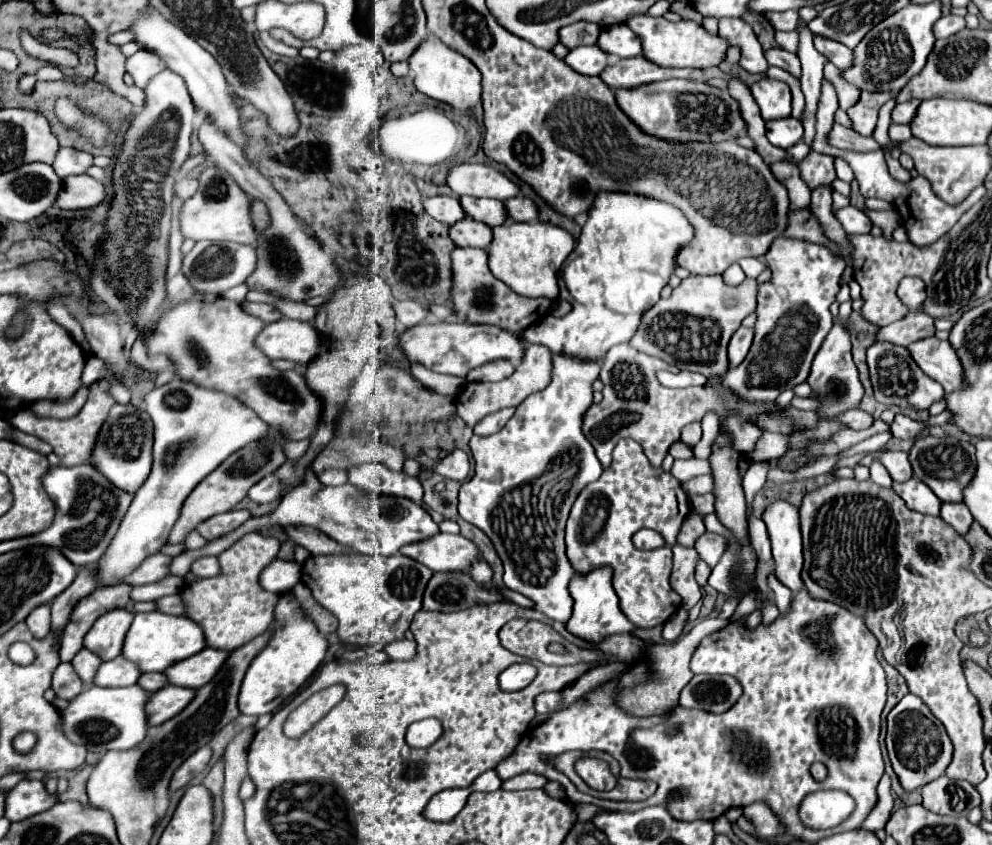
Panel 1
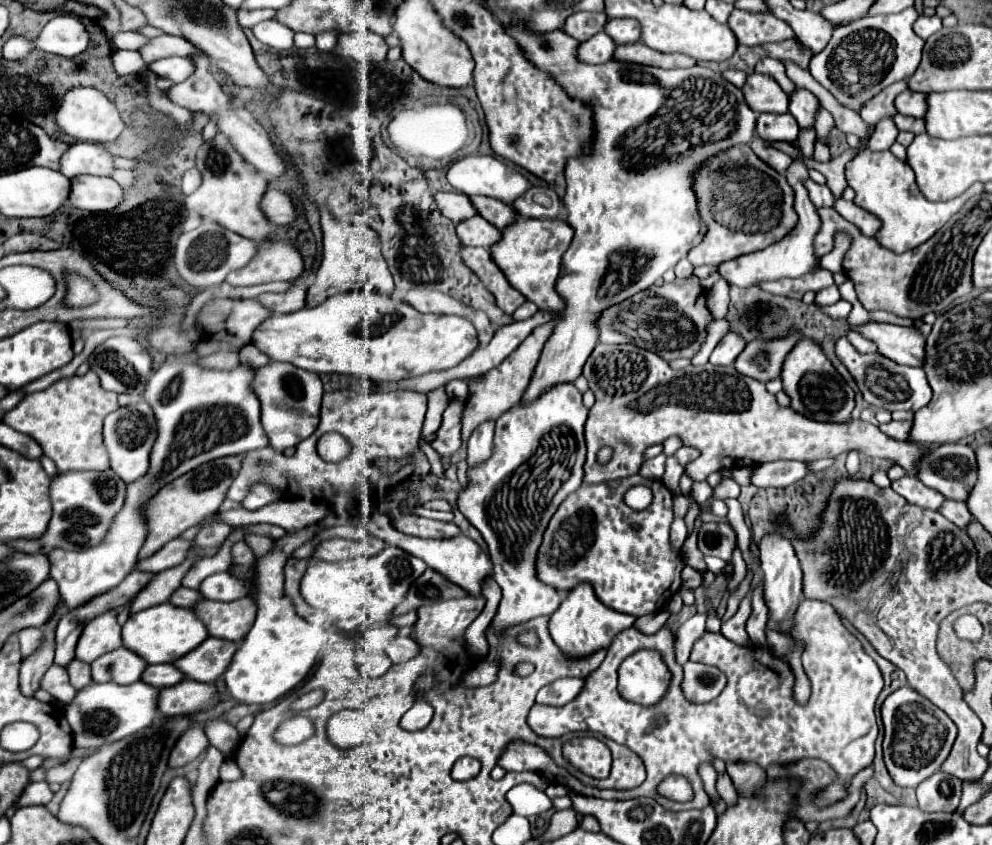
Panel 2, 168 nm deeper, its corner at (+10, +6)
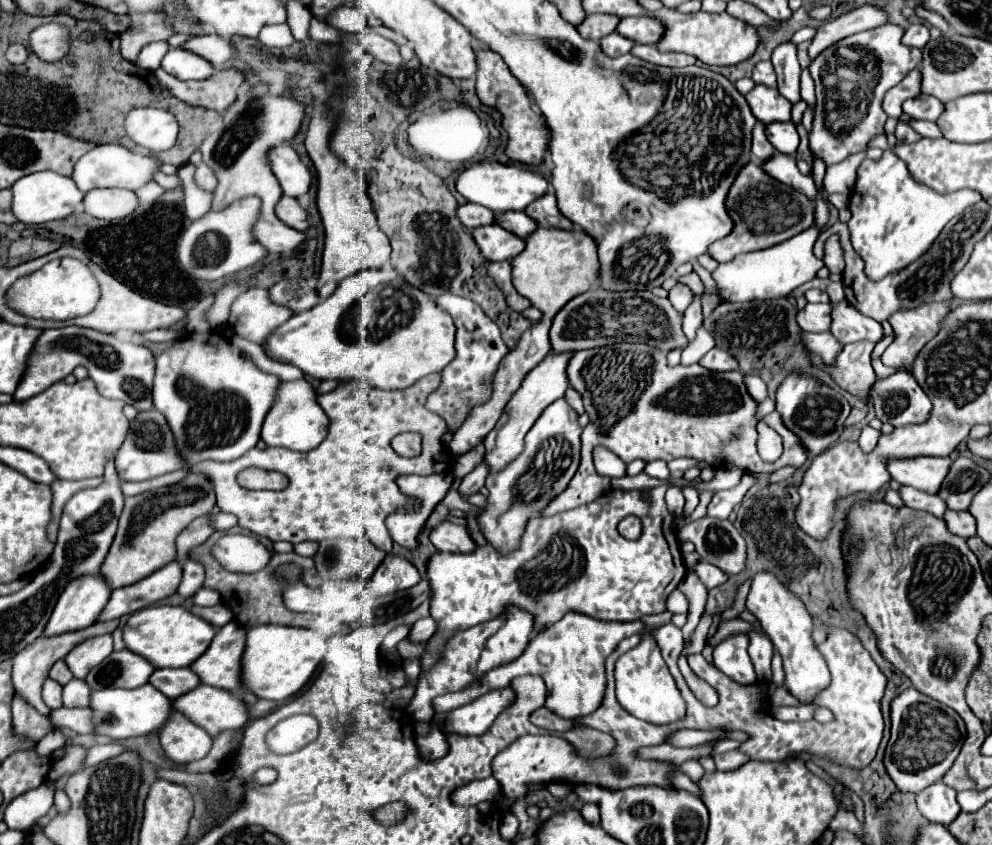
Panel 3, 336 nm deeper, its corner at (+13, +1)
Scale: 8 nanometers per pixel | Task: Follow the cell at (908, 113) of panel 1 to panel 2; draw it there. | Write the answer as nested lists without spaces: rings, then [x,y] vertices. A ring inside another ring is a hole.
[[[903,91],[895,97],[895,109],[901,115],[911,115],[911,117],[923,117],[927,111],[927,95],[925,93],[915,93],[915,91]]]

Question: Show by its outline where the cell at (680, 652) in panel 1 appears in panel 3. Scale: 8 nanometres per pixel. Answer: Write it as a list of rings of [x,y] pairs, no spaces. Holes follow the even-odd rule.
[[[704,614],[702,620],[700,620],[700,624],[698,624],[698,628],[696,628],[696,632],[694,632],[692,642],[684,650],[686,654],[698,654],[698,652],[702,652],[702,648],[706,644],[706,634],[708,634],[710,624],[712,624],[712,616],[710,614]]]

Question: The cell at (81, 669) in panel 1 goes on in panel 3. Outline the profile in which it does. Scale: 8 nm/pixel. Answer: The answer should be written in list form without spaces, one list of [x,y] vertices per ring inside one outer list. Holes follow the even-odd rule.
[[[70,680],[64,686],[64,694],[62,694],[62,702],[66,708],[86,708],[90,700],[90,688],[84,680]]]

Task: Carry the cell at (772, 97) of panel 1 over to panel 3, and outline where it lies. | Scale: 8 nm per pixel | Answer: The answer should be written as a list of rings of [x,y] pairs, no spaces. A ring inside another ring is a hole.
[[[756,86],[752,92],[746,94],[746,100],[752,108],[752,114],[764,122],[786,122],[790,120],[790,108],[792,104],[788,104],[788,100],[784,100],[784,96],[780,96],[780,92],[776,88],[768,88],[768,86]]]

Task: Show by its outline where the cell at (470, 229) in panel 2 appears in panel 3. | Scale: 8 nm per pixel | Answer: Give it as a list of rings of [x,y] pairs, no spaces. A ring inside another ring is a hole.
[[[498,224],[476,228],[474,230],[474,238],[476,238],[478,246],[480,246],[482,256],[488,262],[512,260],[524,250],[524,240],[518,238],[516,234],[504,230]]]

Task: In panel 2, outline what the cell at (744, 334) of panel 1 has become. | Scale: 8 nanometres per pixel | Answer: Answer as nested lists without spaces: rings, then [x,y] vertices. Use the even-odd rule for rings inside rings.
[[[729,331],[727,335],[721,337],[721,341],[713,349],[709,361],[713,365],[731,365],[737,359],[737,355],[743,351],[743,347],[745,347],[743,339],[739,339],[739,335],[735,335],[733,331]]]

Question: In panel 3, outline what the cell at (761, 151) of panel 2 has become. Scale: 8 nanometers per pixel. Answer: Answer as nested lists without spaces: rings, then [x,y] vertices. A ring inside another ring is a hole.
[[[758,122],[758,124],[754,126],[752,136],[754,136],[754,142],[752,142],[752,154],[756,156],[756,160],[764,162],[766,156],[776,154],[776,150],[772,148],[772,144],[768,142],[768,138],[766,138],[766,134],[764,134],[764,124]]]

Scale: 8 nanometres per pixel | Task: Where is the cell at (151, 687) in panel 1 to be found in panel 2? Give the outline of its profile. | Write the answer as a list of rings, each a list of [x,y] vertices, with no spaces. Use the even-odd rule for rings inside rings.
[[[165,663],[165,665],[149,665],[147,671],[143,671],[141,679],[147,683],[147,685],[153,685],[157,689],[161,687],[171,687],[179,681],[183,681],[183,673],[177,671],[171,663]]]

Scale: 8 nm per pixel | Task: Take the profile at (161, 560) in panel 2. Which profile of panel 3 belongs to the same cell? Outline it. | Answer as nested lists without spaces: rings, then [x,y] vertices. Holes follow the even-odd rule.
[[[210,514],[200,516],[200,518],[192,520],[192,522],[188,524],[188,528],[182,530],[182,534],[180,534],[178,540],[176,540],[178,560],[180,560],[180,562],[184,560],[184,556],[186,556],[186,552],[188,552],[190,548],[194,548],[194,546],[198,546],[198,544],[202,544],[202,542],[206,542],[206,540],[210,538],[210,534],[214,532],[214,528],[212,528],[212,524],[210,524],[210,518],[212,518]]]

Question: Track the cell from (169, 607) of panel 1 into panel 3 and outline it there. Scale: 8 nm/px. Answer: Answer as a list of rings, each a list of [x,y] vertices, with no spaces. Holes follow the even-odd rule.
[[[216,604],[216,606],[212,606],[212,608],[198,608],[198,606],[190,606],[190,610],[192,610],[192,612],[196,612],[200,618],[204,618],[206,622],[214,624],[216,628],[222,628],[222,626],[226,626],[230,620],[234,620],[232,610],[230,610],[228,606],[224,606],[224,604]]]

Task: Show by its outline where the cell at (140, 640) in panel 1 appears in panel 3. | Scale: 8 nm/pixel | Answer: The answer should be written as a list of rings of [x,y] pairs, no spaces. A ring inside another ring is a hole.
[[[148,606],[134,612],[124,626],[124,642],[132,652],[140,652],[156,668],[182,668],[196,662],[210,646],[216,628],[192,614],[186,606]]]

